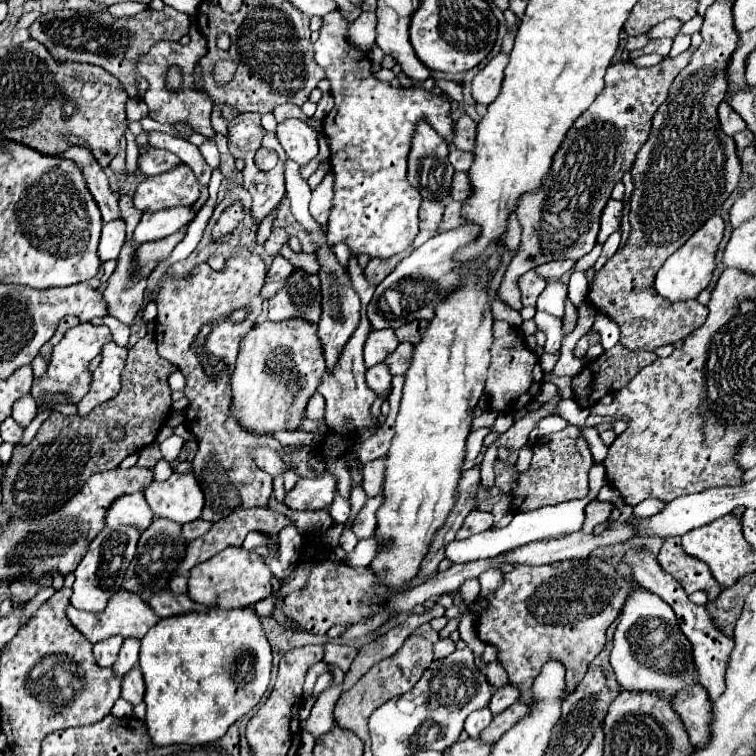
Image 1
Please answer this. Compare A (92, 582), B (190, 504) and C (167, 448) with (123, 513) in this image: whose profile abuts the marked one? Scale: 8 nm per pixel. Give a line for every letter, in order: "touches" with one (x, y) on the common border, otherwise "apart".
A: touches (125, 524)
B: touches (148, 505)
C: apart

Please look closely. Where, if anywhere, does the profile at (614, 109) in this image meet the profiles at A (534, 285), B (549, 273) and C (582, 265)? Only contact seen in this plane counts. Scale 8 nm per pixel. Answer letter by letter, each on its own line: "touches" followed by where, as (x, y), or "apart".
A: touches (517, 286)
B: touches (554, 260)
C: touches (587, 253)

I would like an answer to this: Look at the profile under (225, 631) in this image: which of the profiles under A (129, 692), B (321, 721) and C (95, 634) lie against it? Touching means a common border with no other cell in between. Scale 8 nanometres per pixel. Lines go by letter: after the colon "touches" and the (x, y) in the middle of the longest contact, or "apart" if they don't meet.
A: touches (143, 681)
B: apart
C: touches (148, 629)

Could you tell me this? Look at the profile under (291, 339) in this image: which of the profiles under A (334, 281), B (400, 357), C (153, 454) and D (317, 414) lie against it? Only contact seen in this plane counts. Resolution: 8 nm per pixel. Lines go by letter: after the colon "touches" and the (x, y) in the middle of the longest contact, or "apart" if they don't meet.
A: touches (321, 349)
B: apart
C: apart
D: touches (308, 402)

